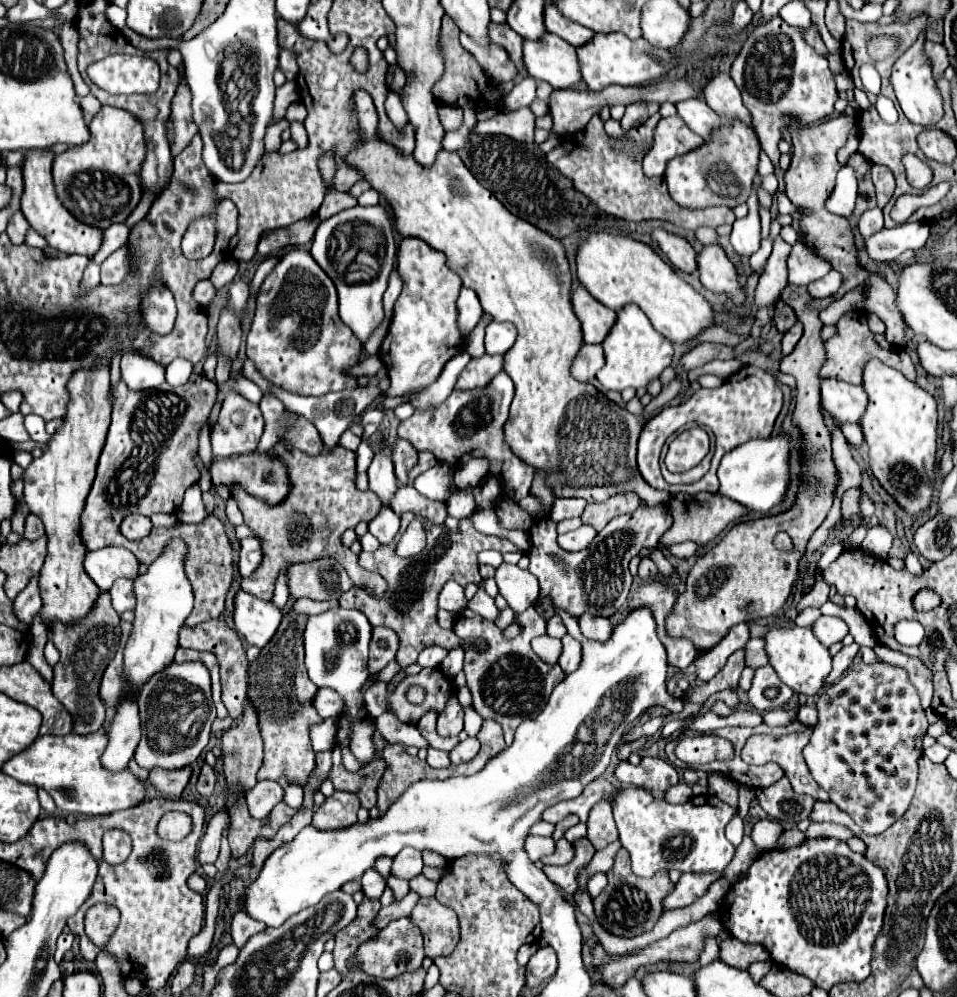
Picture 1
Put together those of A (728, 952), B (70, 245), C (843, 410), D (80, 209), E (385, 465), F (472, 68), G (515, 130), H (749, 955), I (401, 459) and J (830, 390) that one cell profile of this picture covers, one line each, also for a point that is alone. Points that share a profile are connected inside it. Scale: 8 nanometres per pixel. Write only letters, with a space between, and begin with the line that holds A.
A H
B
C J
D
E
F
G
I

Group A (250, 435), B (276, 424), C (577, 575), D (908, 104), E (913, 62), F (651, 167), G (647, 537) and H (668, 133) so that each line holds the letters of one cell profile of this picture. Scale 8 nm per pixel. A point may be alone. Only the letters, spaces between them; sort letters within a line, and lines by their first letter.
A
B
C G
D E
F H

